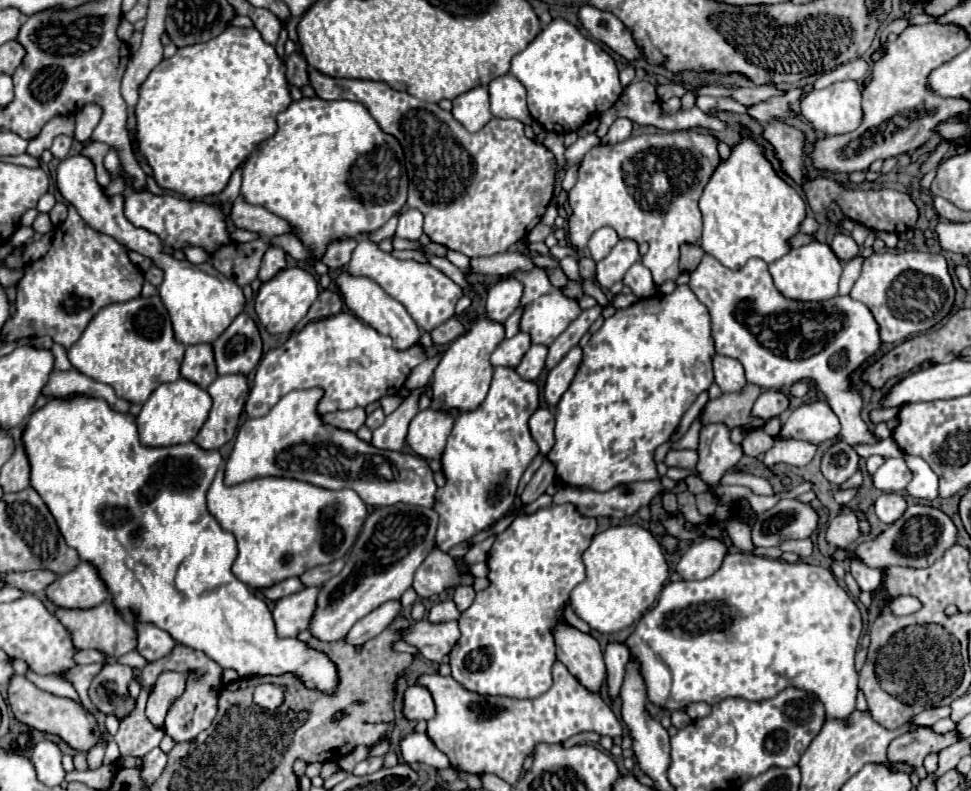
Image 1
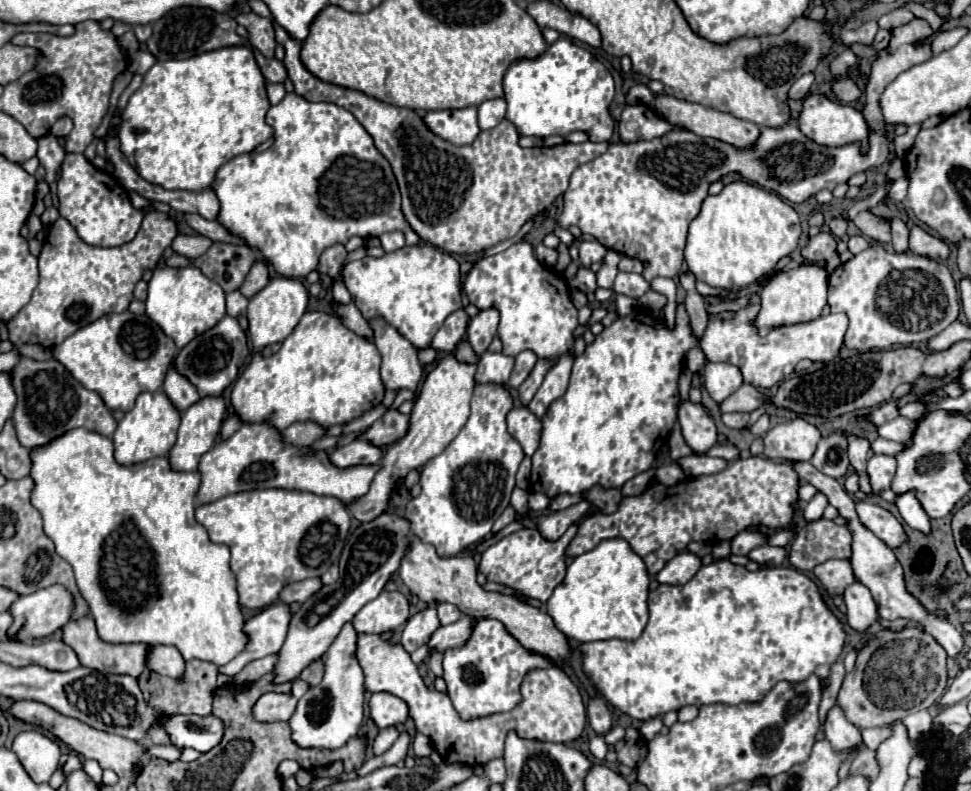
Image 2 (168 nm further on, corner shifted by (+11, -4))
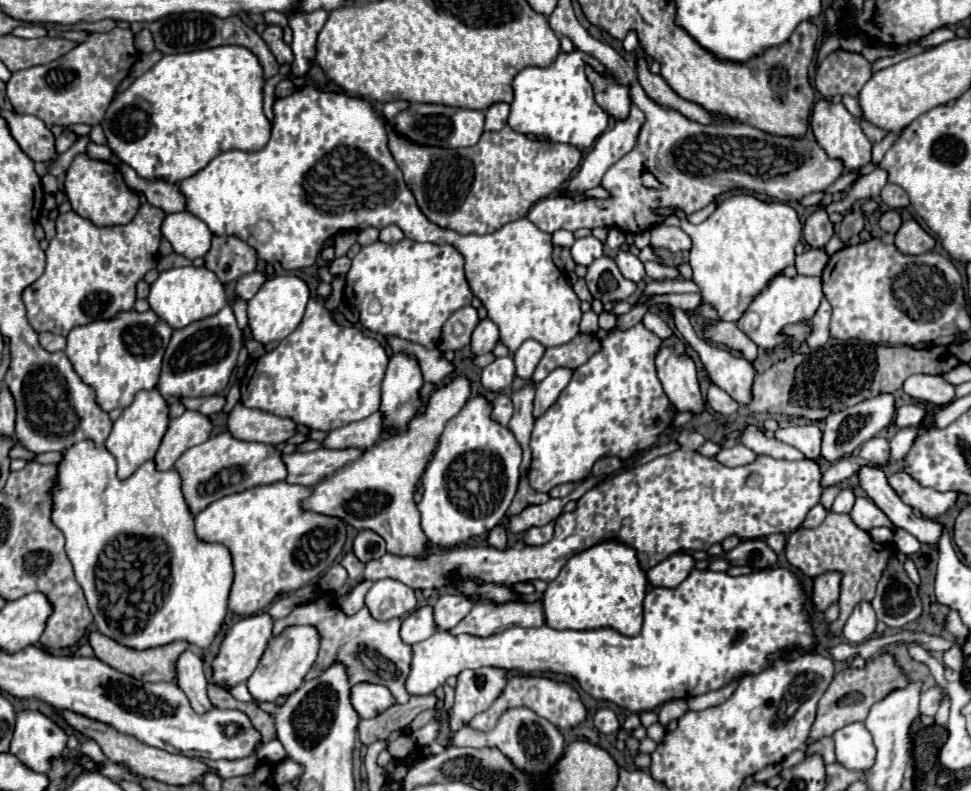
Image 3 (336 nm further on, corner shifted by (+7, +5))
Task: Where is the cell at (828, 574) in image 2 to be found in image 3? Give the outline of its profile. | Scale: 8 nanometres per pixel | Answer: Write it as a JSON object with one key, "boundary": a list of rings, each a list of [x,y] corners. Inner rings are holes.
{"boundary":[[[829,572],[825,576],[815,578],[813,594],[811,594],[811,602],[813,602],[815,612],[825,612],[833,602],[837,602],[839,582],[841,582],[839,572]]]}

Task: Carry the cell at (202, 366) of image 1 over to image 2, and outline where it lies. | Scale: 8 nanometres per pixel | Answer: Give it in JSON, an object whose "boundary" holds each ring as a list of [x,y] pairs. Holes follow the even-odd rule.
{"boundary":[[[175,365],[167,371],[163,389],[165,389],[165,395],[173,401],[173,405],[177,405],[179,411],[185,411],[189,405],[199,401],[197,387],[185,375],[181,375]]]}

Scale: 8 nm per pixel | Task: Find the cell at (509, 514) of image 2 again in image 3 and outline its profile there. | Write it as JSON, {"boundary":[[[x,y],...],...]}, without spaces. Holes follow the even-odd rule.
{"boundary":[[[499,524],[495,526],[491,532],[489,532],[489,546],[491,548],[497,548],[497,550],[505,550],[507,548],[507,532],[505,532],[505,526]]]}

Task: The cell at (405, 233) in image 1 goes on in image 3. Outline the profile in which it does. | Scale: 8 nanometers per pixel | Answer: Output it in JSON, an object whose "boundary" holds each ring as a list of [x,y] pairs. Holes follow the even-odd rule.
{"boundary":[[[387,226],[387,228],[383,228],[381,234],[379,234],[379,240],[385,242],[385,244],[393,244],[393,242],[399,242],[399,240],[403,240],[403,238],[405,238],[405,236],[403,236],[401,228],[397,228],[397,226]]]}

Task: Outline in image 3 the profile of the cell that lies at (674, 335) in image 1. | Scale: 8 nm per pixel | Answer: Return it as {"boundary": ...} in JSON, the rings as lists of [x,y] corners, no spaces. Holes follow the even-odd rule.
{"boundary":[[[641,322],[627,332],[615,328],[601,342],[601,352],[573,372],[559,400],[535,420],[531,434],[533,460],[527,476],[535,492],[549,492],[559,484],[587,478],[593,464],[603,456],[629,460],[653,446],[665,432],[671,412],[653,364],[657,344],[661,340]]]}

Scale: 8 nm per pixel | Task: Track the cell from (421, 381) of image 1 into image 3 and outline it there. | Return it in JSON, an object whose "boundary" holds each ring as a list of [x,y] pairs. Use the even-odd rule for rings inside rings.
{"boundary":[[[377,411],[361,421],[331,430],[321,442],[321,446],[331,450],[343,450],[343,448],[367,450],[381,438],[381,428],[383,433],[383,415]]]}

